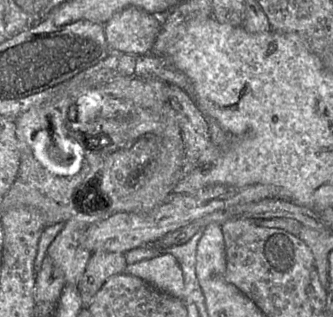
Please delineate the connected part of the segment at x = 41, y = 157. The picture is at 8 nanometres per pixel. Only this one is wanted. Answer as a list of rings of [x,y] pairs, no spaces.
[[[57,108],[52,109],[49,127],[39,130],[33,136],[31,149],[34,158],[46,171],[60,177],[74,176],[80,172],[80,165],[85,162],[88,173],[86,178],[80,183],[78,191],[85,189],[87,184],[91,185],[93,176],[98,174],[98,170],[102,167],[104,159],[111,154],[104,154],[98,150],[87,148],[82,141],[82,136],[71,132],[64,124],[62,113]]]

